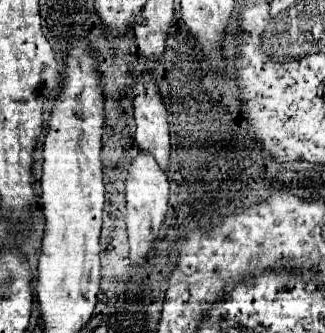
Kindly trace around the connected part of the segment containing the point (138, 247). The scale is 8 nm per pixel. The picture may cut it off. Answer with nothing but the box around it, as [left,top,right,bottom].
[126,153,168,261]

